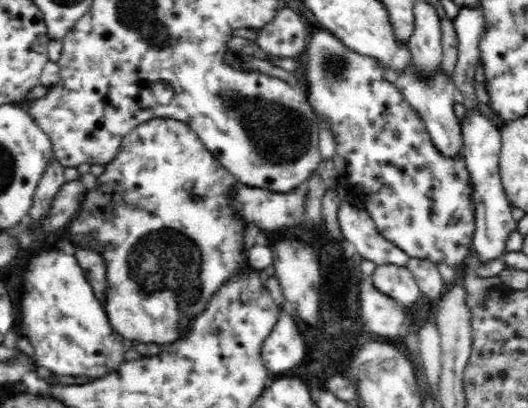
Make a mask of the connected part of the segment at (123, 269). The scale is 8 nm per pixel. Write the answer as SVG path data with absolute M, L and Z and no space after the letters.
M156 118L135 127L128 135L125 135L120 153L112 162L105 166L104 171L97 177L97 186L93 191L86 191L78 210L78 215L72 219L68 227L68 240L61 243L66 248L76 245L92 247L100 254L104 255L106 262L106 307L104 310L108 314L113 328L123 337L126 344L134 343L156 343L156 345L170 345L176 339L184 337L188 333L190 321L204 313L204 309L211 303L213 296L223 287L224 281L236 277L244 269L248 269L249 257L244 253L244 231L245 222L238 214L232 210L232 200L230 200L230 189L238 181L226 169L219 165L218 160L203 145L202 140L186 125L177 119Z

